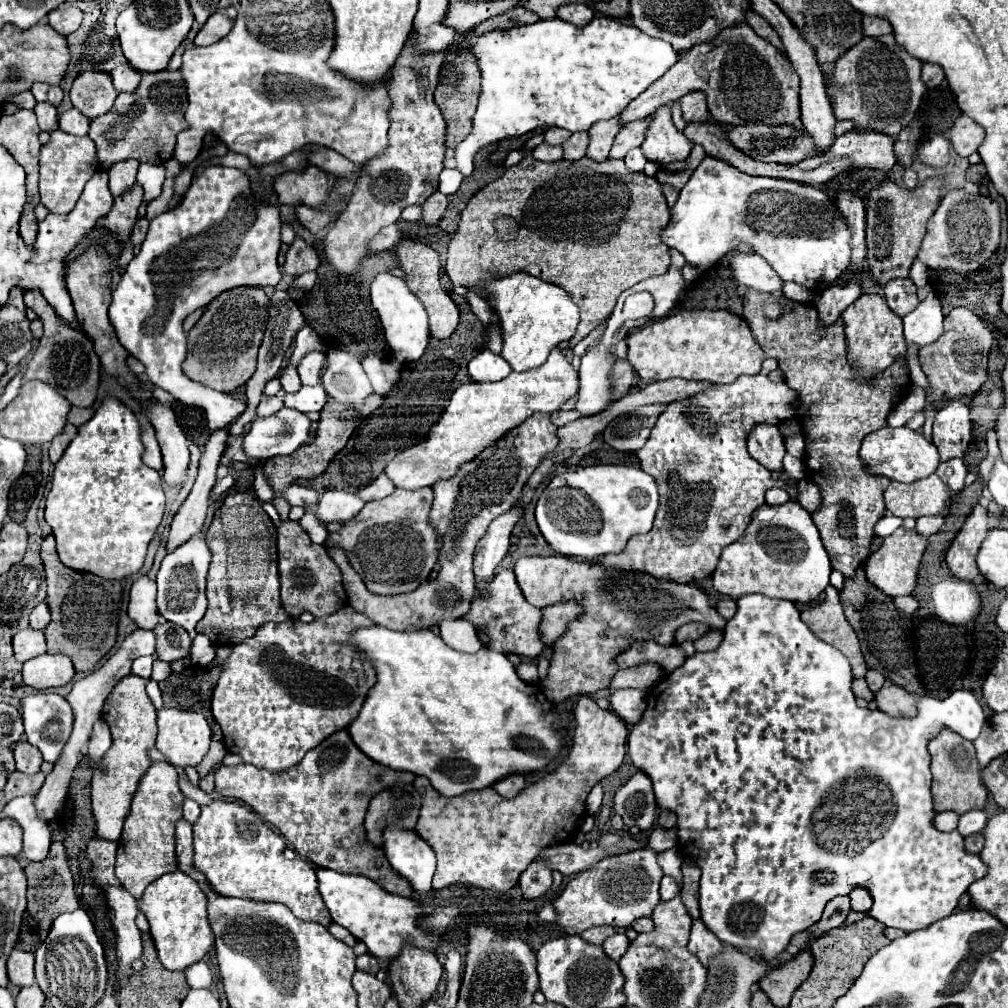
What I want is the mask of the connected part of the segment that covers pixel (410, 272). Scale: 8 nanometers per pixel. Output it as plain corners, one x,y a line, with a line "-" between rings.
401,239
395,247
397,253
397,263
399,269
405,273
405,283
409,285
409,289
419,297
419,301
423,301
427,313
429,313
429,325
431,325
431,335
435,339
447,339
453,335
453,331
459,325
459,309
455,305
455,301
449,297
449,293
445,293
441,289
441,281
439,281
439,255
437,251
433,251
429,245
419,243
415,239

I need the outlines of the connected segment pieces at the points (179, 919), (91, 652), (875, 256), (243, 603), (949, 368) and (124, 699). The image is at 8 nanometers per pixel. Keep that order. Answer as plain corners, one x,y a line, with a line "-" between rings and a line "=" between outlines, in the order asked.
179,871
159,877
145,889
139,907
151,925
151,935
165,969
183,971
189,965
201,961
203,955
213,947
215,937
207,921
205,905
207,905
207,897
203,897
199,883
191,881
191,877
=
53,535
43,539
41,559
47,579
47,605
51,609
51,625
45,629
47,651
67,655
77,673
91,671
115,645
119,617
119,581
107,581
91,573
79,573
65,567
55,551
=
927,179
919,189
907,191
893,181
881,183
869,193
867,203
867,263
877,285
887,285
891,279
907,277
917,257
929,217
941,201
941,181
=
229,493
215,511
205,541
213,555
207,575
209,607
197,633
211,637
215,645
237,645
253,637
263,623
281,623
289,617
279,599
277,527
253,493
=
957,307
945,317
945,333
943,337
929,347
919,351
921,369
929,381
927,401
951,401
961,399
965,395
973,395
981,389
987,379
987,357
993,345
993,333
987,325
967,307
=
129,675
123,677
111,691
103,707
103,721
109,725
113,745
105,755
103,775
95,775
91,783
91,799
93,799
93,815
97,821
97,835
109,841
119,841
123,823
129,815
131,801
139,787
141,777
145,775
147,767
151,765
147,751
155,745
157,737
157,711
151,699
145,693
147,679

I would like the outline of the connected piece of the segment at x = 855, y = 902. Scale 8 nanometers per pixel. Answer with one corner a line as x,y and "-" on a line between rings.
853,889
849,893
849,899
851,899
851,911
869,911
873,901
871,901
871,895
865,891
865,889

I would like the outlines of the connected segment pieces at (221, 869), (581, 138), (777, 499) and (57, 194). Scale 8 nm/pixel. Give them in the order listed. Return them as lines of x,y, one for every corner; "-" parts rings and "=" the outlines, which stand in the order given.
213,801
201,807
201,817
193,825
195,867
205,873
217,893
255,901
275,901
293,909
295,917
331,925
327,907
317,891
315,869
303,859
285,859
285,839
277,835
257,813
231,801
=
573,133
569,141
563,143
563,159
569,159
569,161
577,161
585,155
587,151
587,145
589,145
589,135
587,133
=
773,487
773,489
769,489
769,491
765,493
767,505
783,505
783,503
787,503
789,499
791,499
789,493
787,493
785,489
779,489
779,487
=
59,129
53,131
51,141
41,147
39,167
41,167
41,177
39,177
41,203
51,213
69,213
75,207
79,195
83,193
85,183
101,169
95,153
95,143
87,135
77,137

